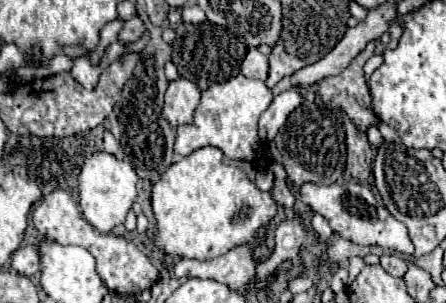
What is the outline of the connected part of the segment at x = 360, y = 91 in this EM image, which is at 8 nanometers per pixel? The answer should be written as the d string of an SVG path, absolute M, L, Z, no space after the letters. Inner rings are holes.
M370 42L352 62L350 66L340 72L338 76L330 76L328 78L320 80L316 84L316 94L318 98L330 106L330 110L338 112L342 110L354 124L358 130L366 132L370 126L376 126L376 112L372 108L372 98L370 98L370 90L368 90L368 84L366 84L366 78L364 78L364 64L368 58L374 56L374 42Z

